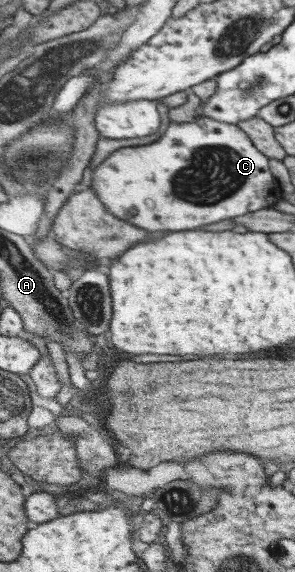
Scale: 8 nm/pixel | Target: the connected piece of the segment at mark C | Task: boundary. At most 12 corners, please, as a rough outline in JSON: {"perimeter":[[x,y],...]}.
{"perimeter":[[172,122],[115,150],[90,188],[151,232],[273,207],[239,125]]}

